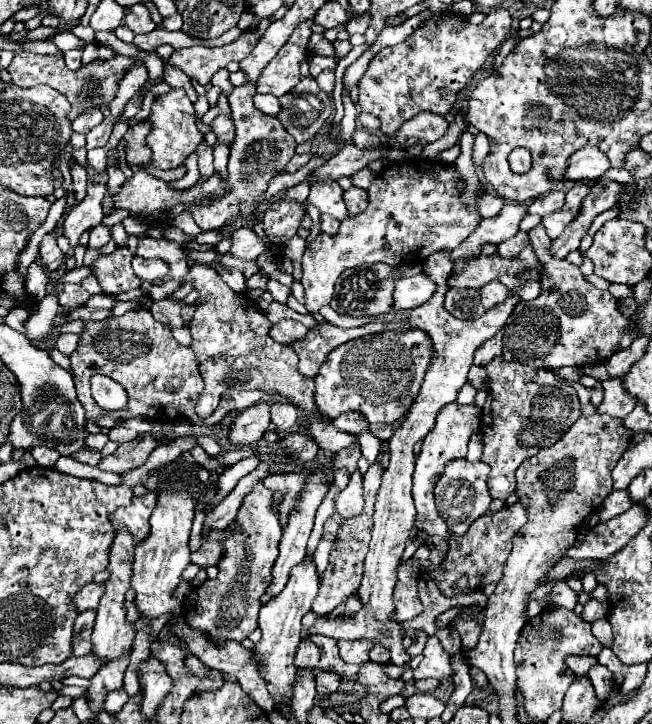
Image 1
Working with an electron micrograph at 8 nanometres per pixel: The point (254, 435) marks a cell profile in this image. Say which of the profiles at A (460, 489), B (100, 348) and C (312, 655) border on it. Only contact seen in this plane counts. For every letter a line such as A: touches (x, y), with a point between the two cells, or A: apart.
A: apart
B: touches (254, 404)
C: apart

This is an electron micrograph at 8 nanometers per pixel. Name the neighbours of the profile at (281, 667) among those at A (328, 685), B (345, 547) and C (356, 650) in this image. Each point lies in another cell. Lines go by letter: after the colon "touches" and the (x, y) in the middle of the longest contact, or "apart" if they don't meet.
A: apart
B: touches (315, 596)
C: apart

